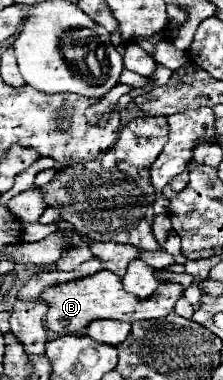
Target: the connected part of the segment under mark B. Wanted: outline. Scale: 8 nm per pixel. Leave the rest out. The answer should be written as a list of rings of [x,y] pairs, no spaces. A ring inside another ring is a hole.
[[[96,272],[86,278],[62,282],[56,286],[48,286],[42,290],[40,298],[48,304],[48,314],[46,314],[46,328],[56,332],[56,334],[78,334],[88,326],[88,322],[102,320],[102,318],[114,318],[114,320],[126,320],[126,322],[136,322],[136,320],[146,320],[146,318],[164,318],[170,314],[174,308],[176,300],[182,294],[180,284],[160,284],[158,290],[148,298],[148,300],[138,300],[136,296],[128,294],[122,288],[122,280],[108,272]]]

